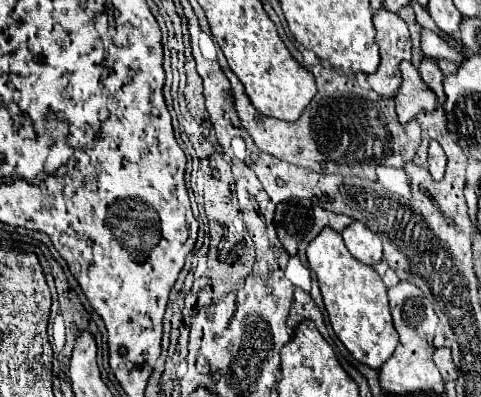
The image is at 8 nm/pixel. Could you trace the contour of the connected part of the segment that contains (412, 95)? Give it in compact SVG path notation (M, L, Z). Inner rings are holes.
M404 60L400 64L402 70L402 88L396 96L396 114L402 124L416 118L418 112L434 112L436 110L436 96L424 84L418 70L412 62Z

